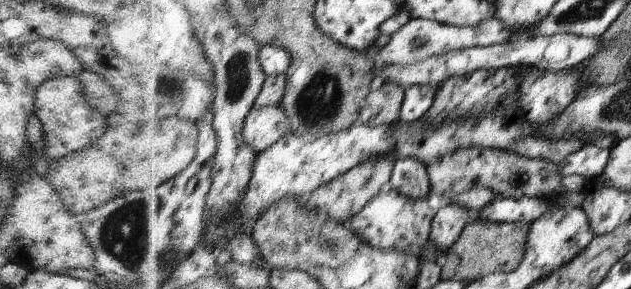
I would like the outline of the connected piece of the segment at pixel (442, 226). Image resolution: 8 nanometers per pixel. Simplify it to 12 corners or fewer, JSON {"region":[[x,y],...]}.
{"region":[[449,204],[431,221],[428,244],[439,253],[455,244],[471,219]]}

